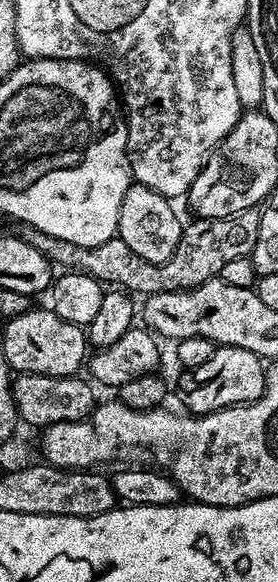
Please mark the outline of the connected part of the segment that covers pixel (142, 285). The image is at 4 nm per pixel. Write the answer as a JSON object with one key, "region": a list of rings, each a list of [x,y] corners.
{"region":[[[254,207],[250,210],[236,212],[233,216],[227,216],[226,218],[218,218],[217,220],[196,218],[193,219],[193,224],[190,224],[190,222],[185,223],[184,233],[174,250],[174,254],[164,264],[151,264],[146,262],[146,258],[138,258],[138,254],[134,254],[134,250],[130,250],[130,246],[126,246],[126,242],[122,242],[118,238],[102,242],[102,246],[87,248],[86,246],[74,246],[74,242],[62,242],[62,238],[42,234],[42,230],[27,226],[21,227],[18,235],[20,239],[38,249],[57,269],[85,272],[105,286],[119,285],[121,289],[127,290],[129,293],[137,294],[136,292],[140,292],[141,297],[146,297],[152,296],[156,292],[185,292],[187,288],[193,288],[202,282],[219,277],[222,266],[225,266],[226,262],[231,262],[234,258],[242,258],[243,256],[251,257],[254,246],[258,242],[260,214],[261,209]]]}

